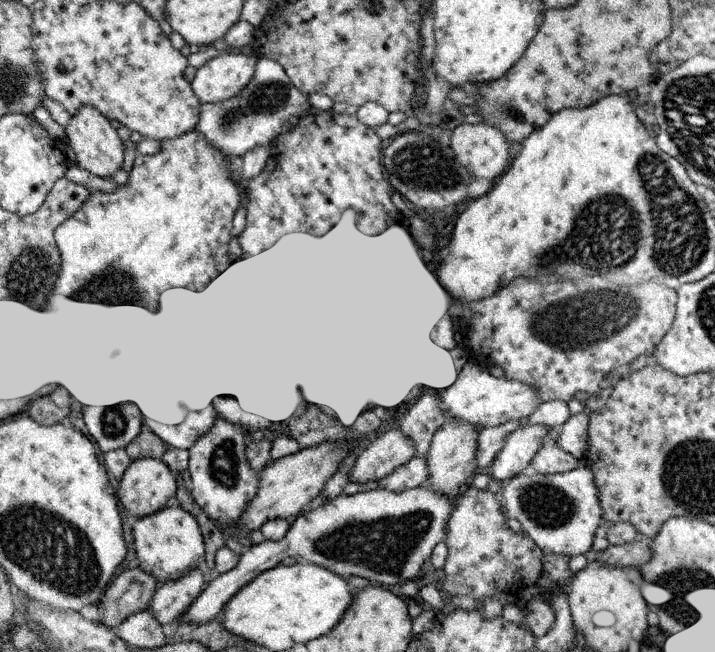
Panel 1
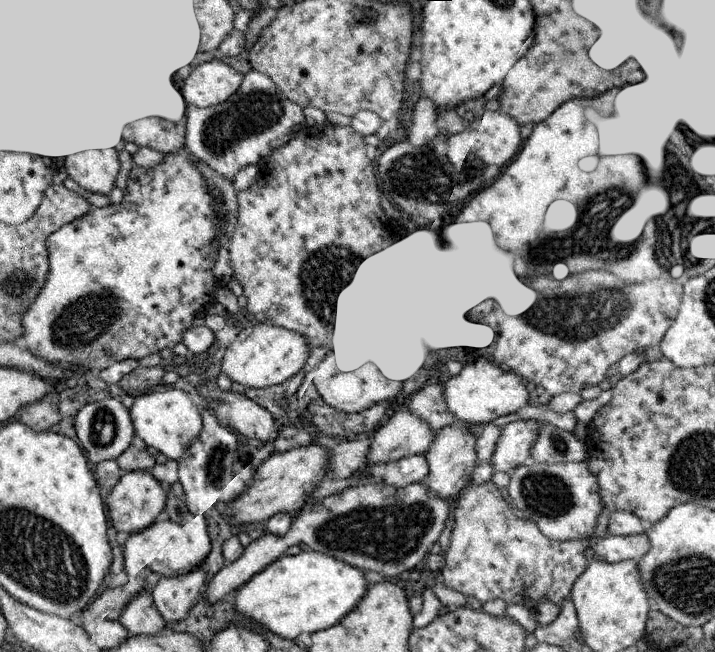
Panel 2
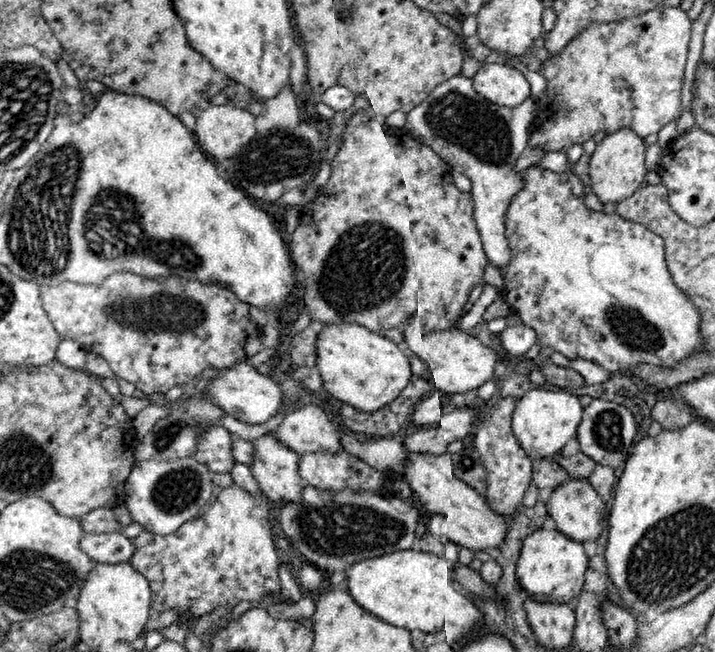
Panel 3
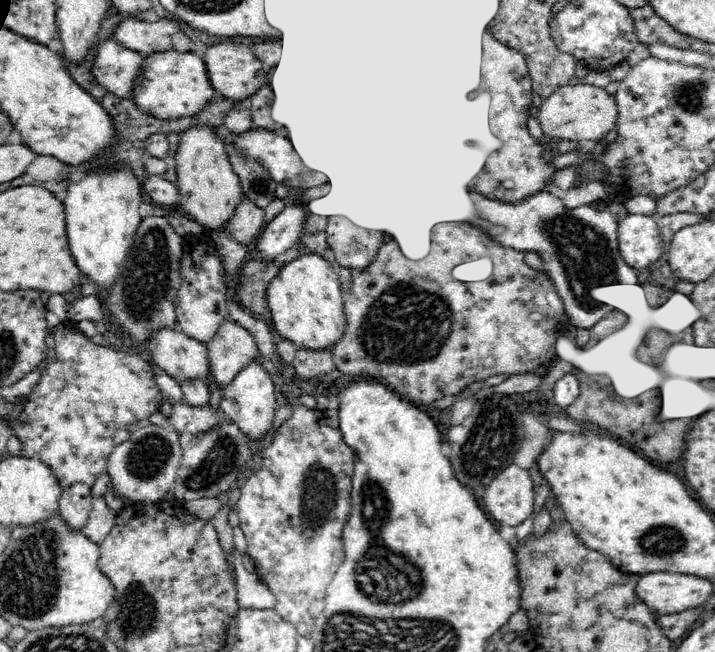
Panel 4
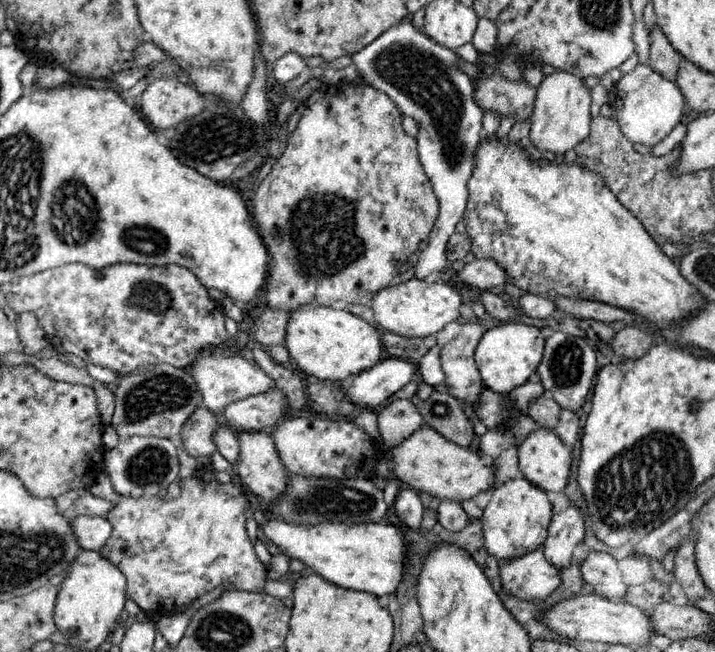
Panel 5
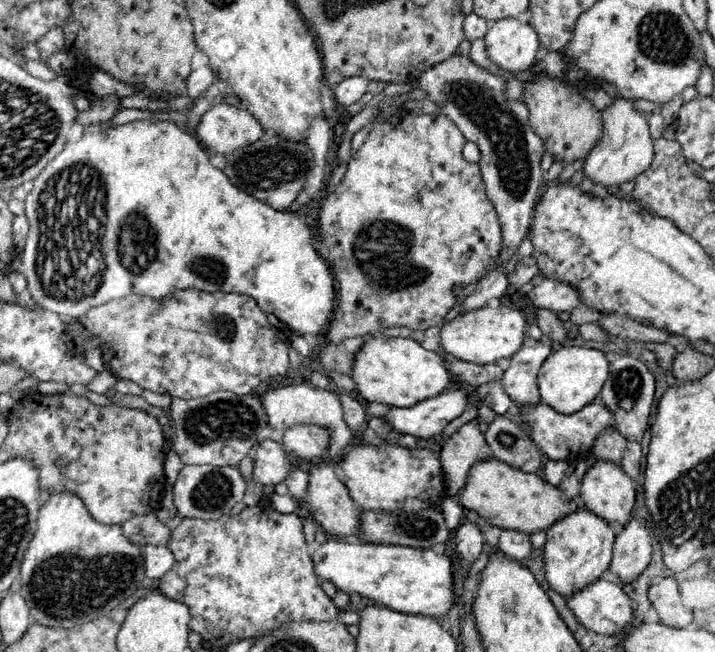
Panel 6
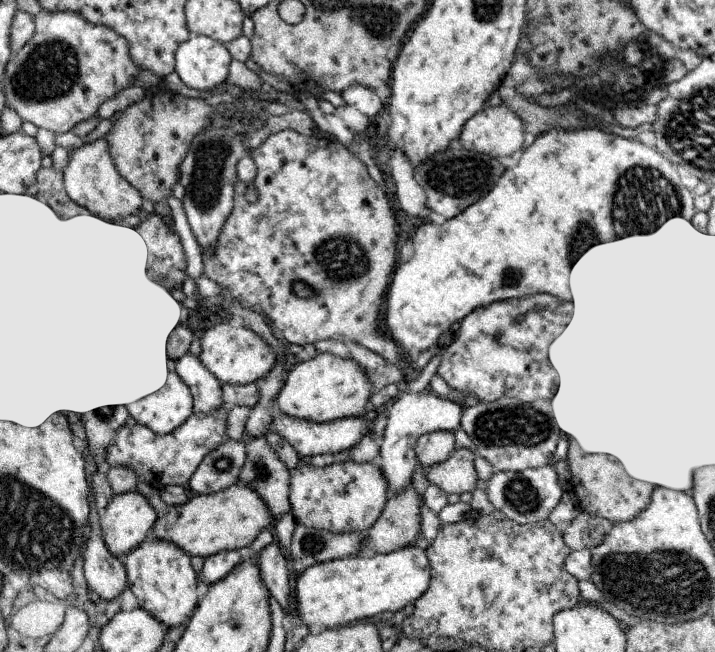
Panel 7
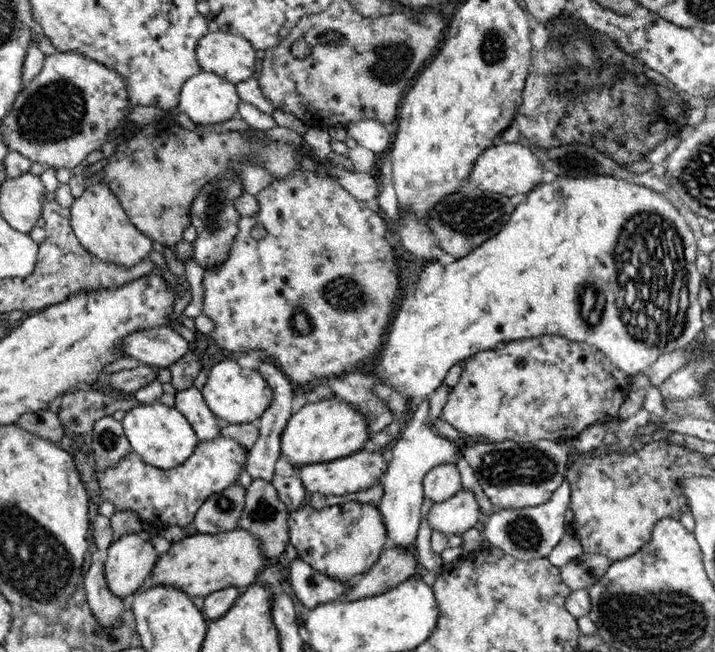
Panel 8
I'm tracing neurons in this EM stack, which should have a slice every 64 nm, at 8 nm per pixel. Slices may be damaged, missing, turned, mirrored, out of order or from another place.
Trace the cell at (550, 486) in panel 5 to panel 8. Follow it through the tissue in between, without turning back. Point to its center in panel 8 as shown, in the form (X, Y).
(132, 558)

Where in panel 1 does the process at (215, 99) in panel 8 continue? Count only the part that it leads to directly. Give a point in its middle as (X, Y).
(224, 79)

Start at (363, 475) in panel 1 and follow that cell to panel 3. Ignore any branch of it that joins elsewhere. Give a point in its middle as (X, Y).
(305, 430)

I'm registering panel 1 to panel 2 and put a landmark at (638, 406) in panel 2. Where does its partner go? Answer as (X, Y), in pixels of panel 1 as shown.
(631, 416)

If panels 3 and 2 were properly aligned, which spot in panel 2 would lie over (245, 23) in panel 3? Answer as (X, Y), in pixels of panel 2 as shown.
(460, 45)

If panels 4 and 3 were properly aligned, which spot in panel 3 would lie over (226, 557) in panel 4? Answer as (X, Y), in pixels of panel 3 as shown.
(100, 391)

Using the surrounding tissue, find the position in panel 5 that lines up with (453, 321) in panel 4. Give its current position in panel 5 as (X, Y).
(334, 193)

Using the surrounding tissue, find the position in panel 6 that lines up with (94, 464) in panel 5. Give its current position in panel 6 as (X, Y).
(154, 492)

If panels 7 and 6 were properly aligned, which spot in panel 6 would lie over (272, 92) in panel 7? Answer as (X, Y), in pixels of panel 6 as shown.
(445, 75)

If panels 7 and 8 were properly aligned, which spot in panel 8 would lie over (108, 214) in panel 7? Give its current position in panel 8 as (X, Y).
(115, 251)

